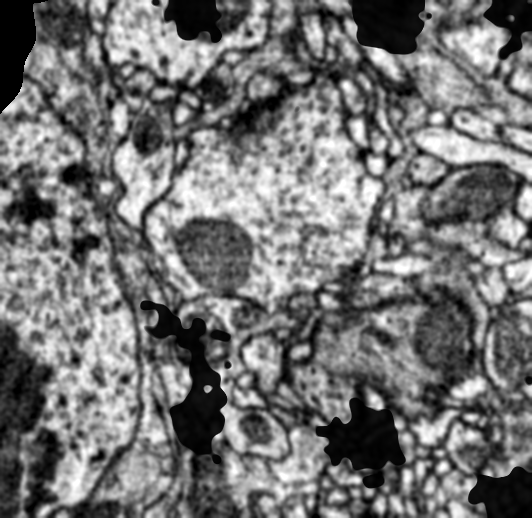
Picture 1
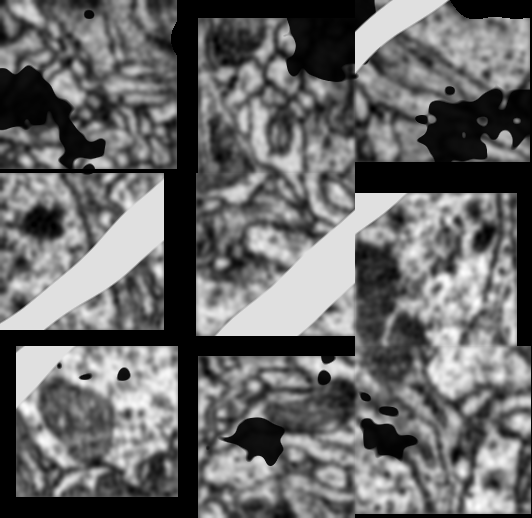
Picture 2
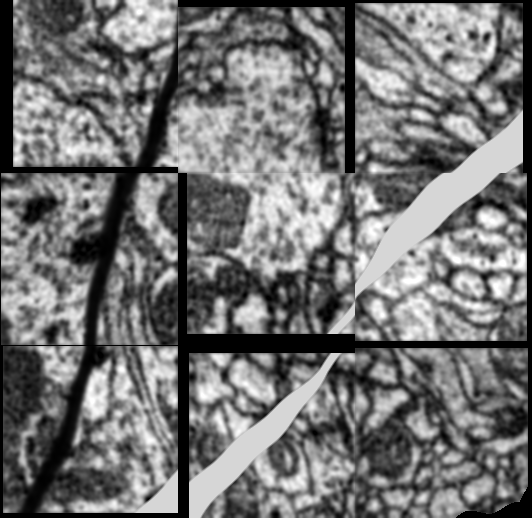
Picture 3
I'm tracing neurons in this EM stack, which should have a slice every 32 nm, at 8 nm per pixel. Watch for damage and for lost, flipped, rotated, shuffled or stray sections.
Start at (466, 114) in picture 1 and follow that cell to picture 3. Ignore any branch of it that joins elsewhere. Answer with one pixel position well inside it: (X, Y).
(461, 125)

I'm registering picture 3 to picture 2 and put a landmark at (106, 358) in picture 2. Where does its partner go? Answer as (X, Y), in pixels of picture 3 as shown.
(233, 170)

